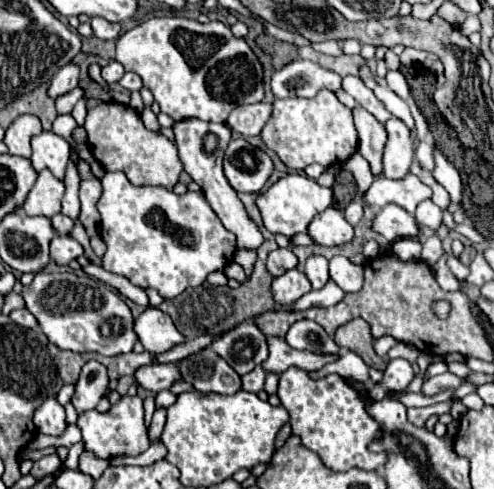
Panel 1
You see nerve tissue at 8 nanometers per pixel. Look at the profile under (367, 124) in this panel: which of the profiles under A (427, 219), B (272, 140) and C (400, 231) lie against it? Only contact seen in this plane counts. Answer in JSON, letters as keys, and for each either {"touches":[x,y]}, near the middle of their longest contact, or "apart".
{"A":"apart","B":{"touches":[355,128]},"C":"apart"}

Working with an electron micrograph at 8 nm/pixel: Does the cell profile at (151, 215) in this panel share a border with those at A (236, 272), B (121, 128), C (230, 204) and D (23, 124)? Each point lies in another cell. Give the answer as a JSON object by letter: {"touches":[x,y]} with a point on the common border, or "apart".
{"A":{"touches":[226,264]},"B":{"touches":[139,186]},"C":{"touches":[219,219]},"D":"apart"}

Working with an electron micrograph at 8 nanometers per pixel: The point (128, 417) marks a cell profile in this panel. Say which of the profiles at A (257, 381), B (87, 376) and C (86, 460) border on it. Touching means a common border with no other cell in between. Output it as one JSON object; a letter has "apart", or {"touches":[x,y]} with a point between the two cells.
{"A":"apart","B":{"touches":[86,410]},"C":{"touches":[96,455]}}

